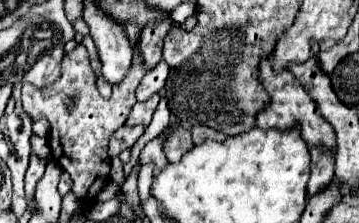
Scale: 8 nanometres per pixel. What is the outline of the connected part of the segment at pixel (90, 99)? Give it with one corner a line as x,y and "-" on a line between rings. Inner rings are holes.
127,22
125,27
129,43
133,47
133,65
131,71
123,77
123,81
113,85
113,93
109,99
103,99
97,91
89,54
83,44
78,44
73,51
63,55
61,77
49,87
35,89
31,87
31,83
23,83
23,95
21,95
23,109
31,119
37,119
39,115
45,115
49,119
51,155
59,163
59,167
71,175
73,181
71,193
75,193
77,201
83,205
91,205
103,191
103,187
109,183
109,169
111,169
111,157
107,153
109,139
127,121
131,107
137,103
135,89
145,75
143,57
137,51
141,29
132,22

